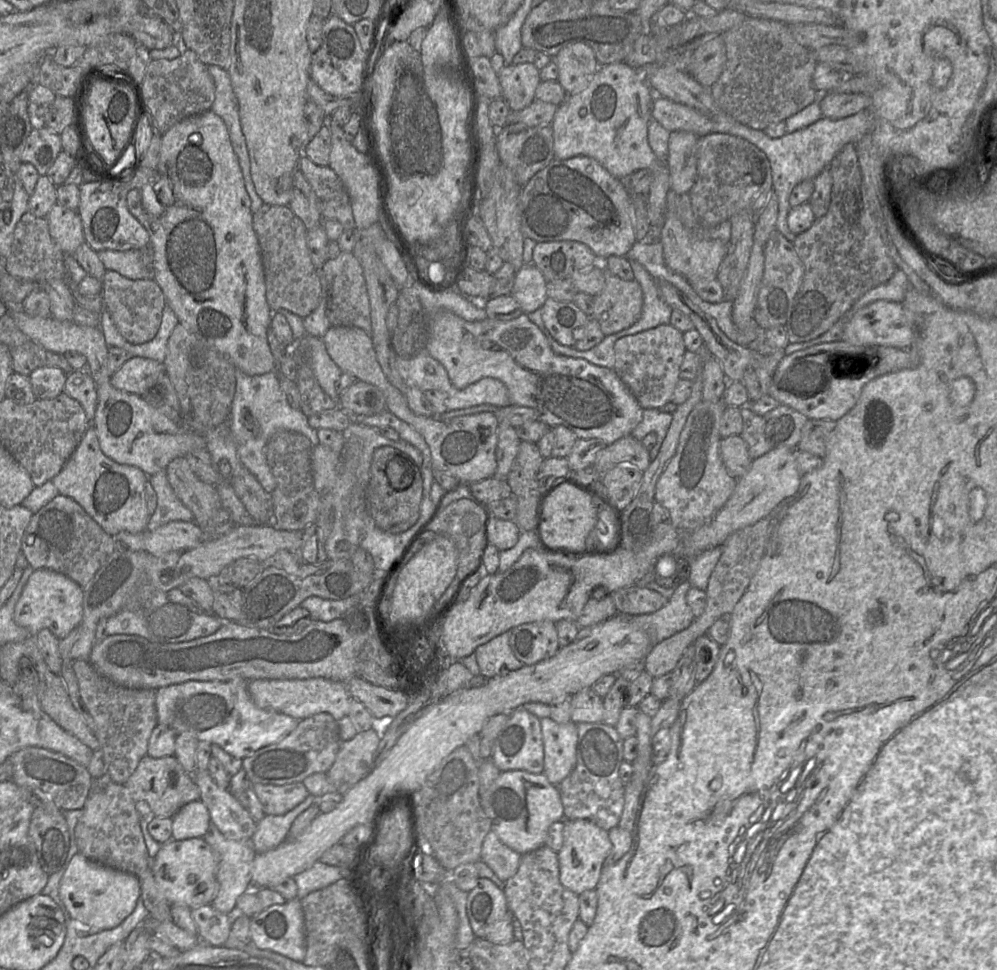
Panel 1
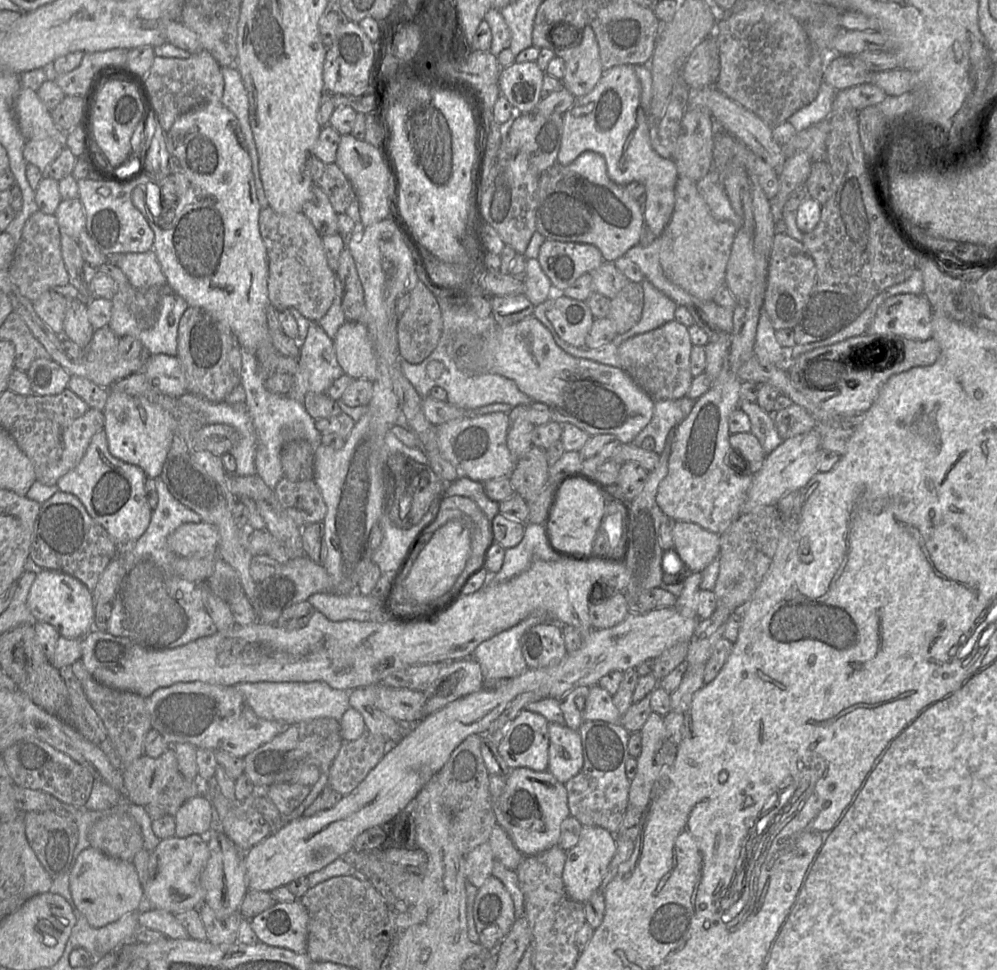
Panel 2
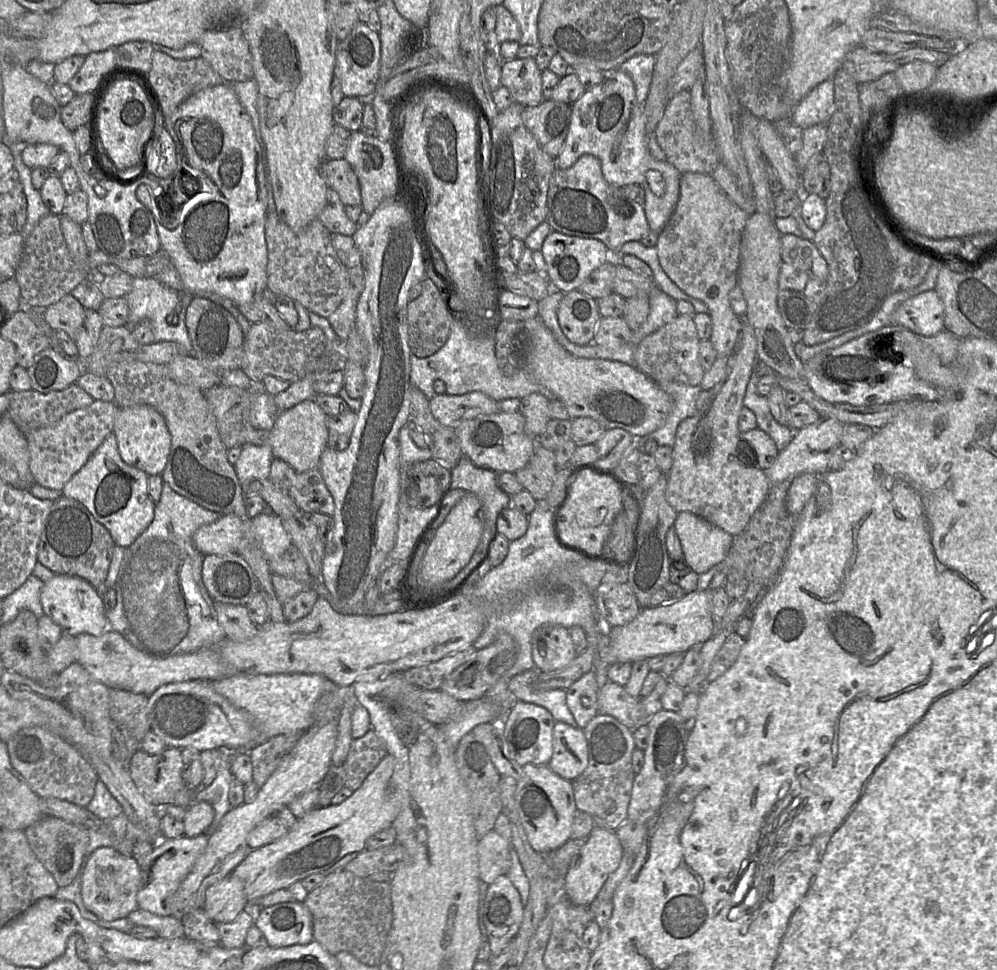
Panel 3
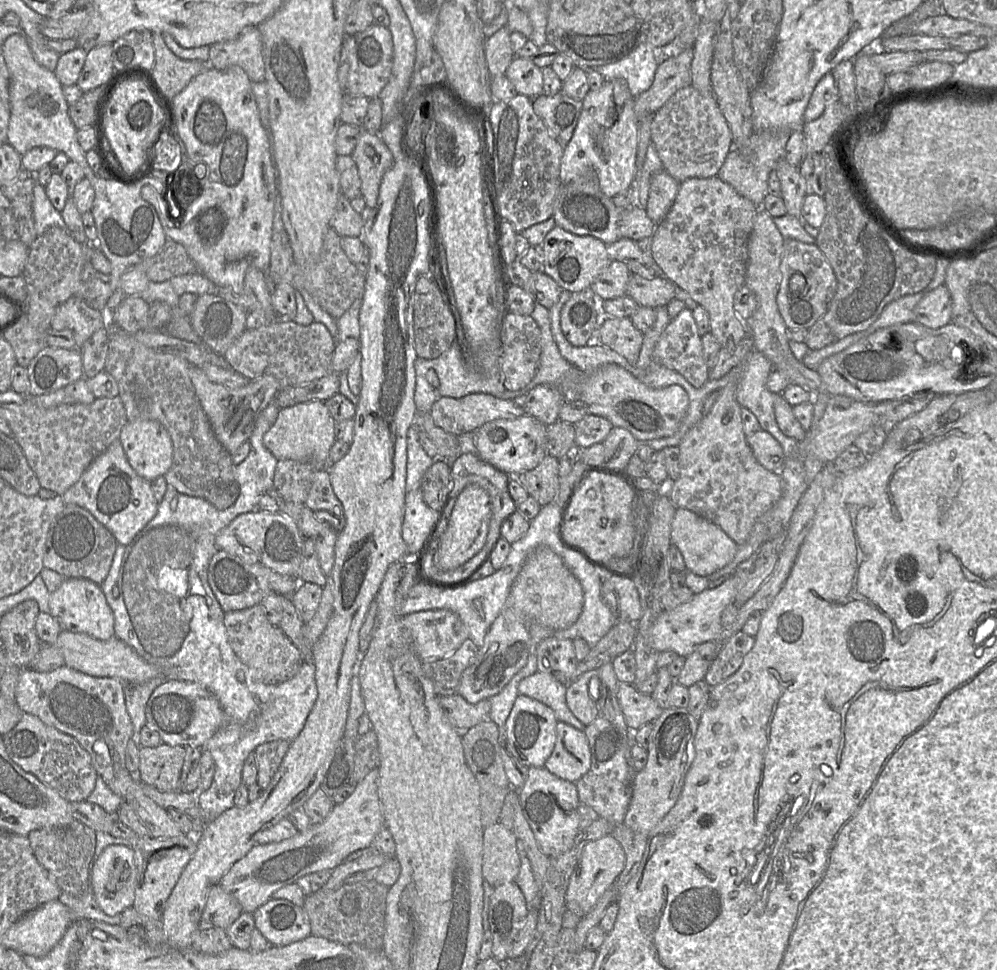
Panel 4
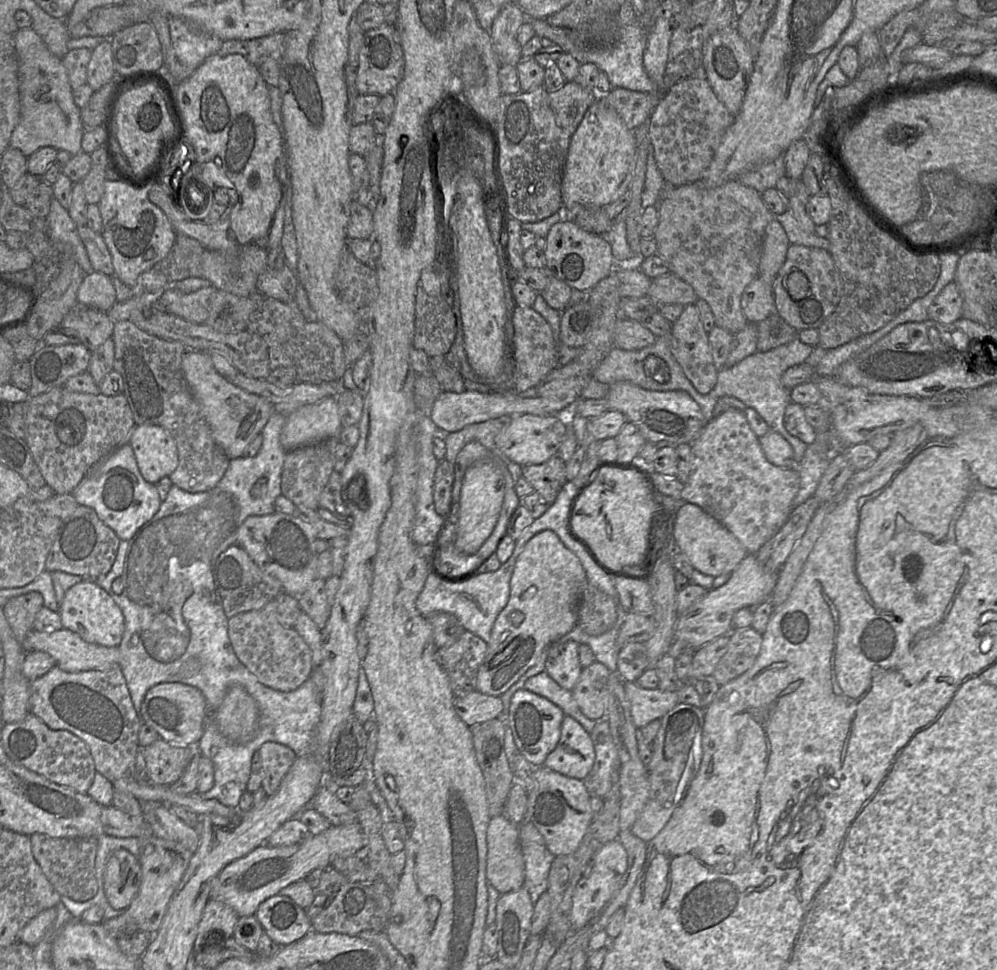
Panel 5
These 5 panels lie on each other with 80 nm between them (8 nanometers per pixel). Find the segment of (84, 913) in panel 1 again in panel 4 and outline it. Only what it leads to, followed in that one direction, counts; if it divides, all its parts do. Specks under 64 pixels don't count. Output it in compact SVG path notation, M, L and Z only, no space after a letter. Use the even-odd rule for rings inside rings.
M124 845L107 846L94 862L91 887L98 907L108 916L121 914L132 907L138 883L138 870L133 849Z

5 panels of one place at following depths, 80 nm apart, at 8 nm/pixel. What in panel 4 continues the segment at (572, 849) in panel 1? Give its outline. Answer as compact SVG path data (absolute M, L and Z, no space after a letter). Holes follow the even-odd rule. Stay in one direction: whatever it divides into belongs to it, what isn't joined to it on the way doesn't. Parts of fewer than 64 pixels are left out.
M612 833L590 841L584 847L578 866L570 877L566 891L566 906L571 912L582 918L611 887L625 867L625 853Z

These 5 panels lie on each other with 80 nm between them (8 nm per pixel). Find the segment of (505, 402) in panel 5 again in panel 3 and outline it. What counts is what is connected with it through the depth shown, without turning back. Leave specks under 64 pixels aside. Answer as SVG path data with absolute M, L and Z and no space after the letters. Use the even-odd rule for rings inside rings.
M481 392L460 396L435 395L429 400L433 417L443 426L455 429L460 423L499 413L498 402Z

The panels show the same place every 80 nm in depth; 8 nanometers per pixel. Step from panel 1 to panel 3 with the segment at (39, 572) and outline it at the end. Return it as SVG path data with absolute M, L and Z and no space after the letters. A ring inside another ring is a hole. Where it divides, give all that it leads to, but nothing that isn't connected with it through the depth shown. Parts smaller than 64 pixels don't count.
M55 574L44 583L40 594L44 615L62 629L62 635L76 637L80 634L100 636L109 628L102 594L85 580L76 576Z

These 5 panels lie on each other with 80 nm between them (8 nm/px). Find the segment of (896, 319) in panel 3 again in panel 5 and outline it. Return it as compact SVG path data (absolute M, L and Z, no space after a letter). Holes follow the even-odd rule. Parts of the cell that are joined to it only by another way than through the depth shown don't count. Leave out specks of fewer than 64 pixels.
M955 281L947 284L928 308L928 320L949 324L962 317L963 299Z

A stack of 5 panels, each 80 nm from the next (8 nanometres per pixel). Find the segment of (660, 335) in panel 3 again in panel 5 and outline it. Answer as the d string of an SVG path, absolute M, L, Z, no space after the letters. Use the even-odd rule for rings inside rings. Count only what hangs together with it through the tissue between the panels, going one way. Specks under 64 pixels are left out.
M685 305L682 314L672 323L670 350L676 361L682 367L686 377L698 392L706 394L712 390L717 382L719 369L714 364L708 340L708 332L703 328L696 305Z

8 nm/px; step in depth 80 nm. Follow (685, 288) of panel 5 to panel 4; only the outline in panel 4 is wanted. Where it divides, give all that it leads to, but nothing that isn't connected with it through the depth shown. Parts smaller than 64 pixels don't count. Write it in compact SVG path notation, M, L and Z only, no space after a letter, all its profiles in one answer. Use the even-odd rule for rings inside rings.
M632 274L626 291L626 296L635 300L640 306L657 308L667 305L675 299L676 286L666 277L645 279Z

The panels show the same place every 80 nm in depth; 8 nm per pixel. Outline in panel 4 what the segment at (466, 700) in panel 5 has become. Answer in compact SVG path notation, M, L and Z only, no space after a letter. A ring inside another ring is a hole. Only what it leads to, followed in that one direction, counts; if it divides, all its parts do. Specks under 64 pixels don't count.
M441 695L438 703L451 725L459 732L467 732L476 724L489 719L490 702L483 699L469 703L462 696Z

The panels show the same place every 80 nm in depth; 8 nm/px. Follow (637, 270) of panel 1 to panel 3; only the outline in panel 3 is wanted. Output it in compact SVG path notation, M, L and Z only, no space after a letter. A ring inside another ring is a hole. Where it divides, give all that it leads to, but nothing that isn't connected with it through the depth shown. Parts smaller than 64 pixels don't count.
M654 287L648 295L649 314L645 322L632 332L631 344L637 345L648 335L659 330L677 317L676 300Z

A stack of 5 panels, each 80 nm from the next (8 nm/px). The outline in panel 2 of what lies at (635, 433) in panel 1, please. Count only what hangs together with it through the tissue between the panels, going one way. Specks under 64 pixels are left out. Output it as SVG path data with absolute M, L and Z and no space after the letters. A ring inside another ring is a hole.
M679 399L656 401L650 422L639 432L633 443L640 447L645 438L652 437L655 440L654 452L660 454L666 446L670 432L687 416L679 405Z

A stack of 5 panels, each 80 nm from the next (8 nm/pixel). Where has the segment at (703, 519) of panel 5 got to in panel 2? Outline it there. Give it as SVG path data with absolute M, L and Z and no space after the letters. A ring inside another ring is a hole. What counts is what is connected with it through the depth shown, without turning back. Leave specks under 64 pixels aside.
M676 522L674 551L693 573L703 571L720 553L720 535L691 522Z

